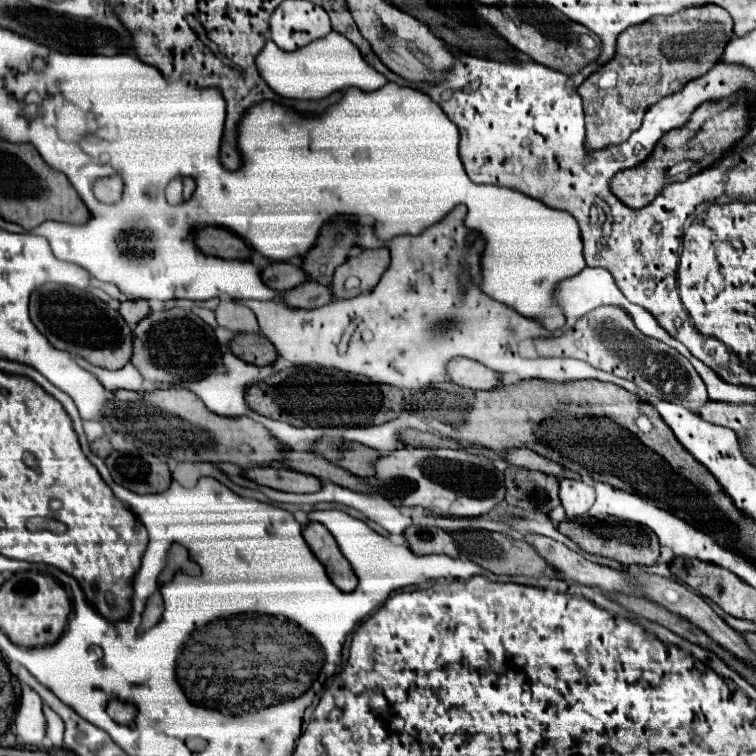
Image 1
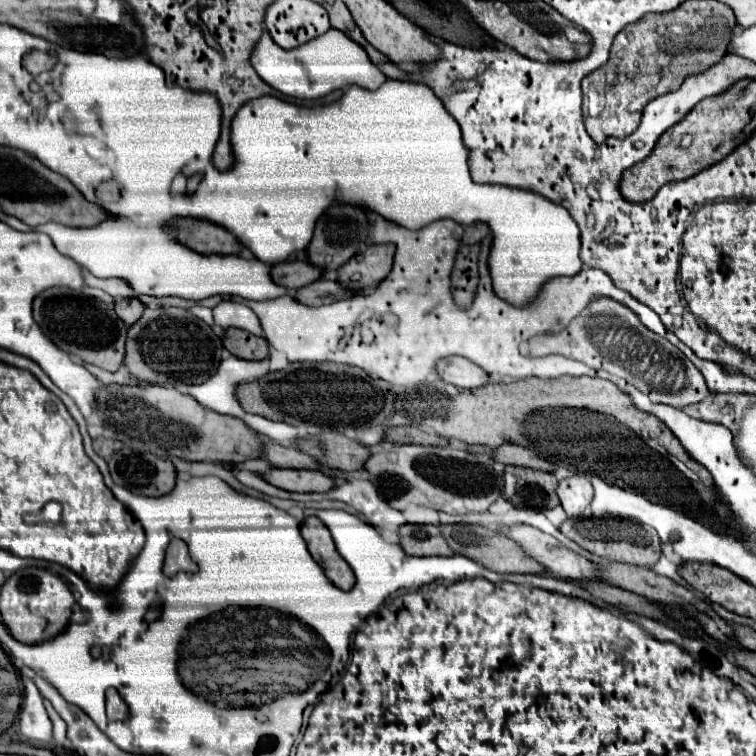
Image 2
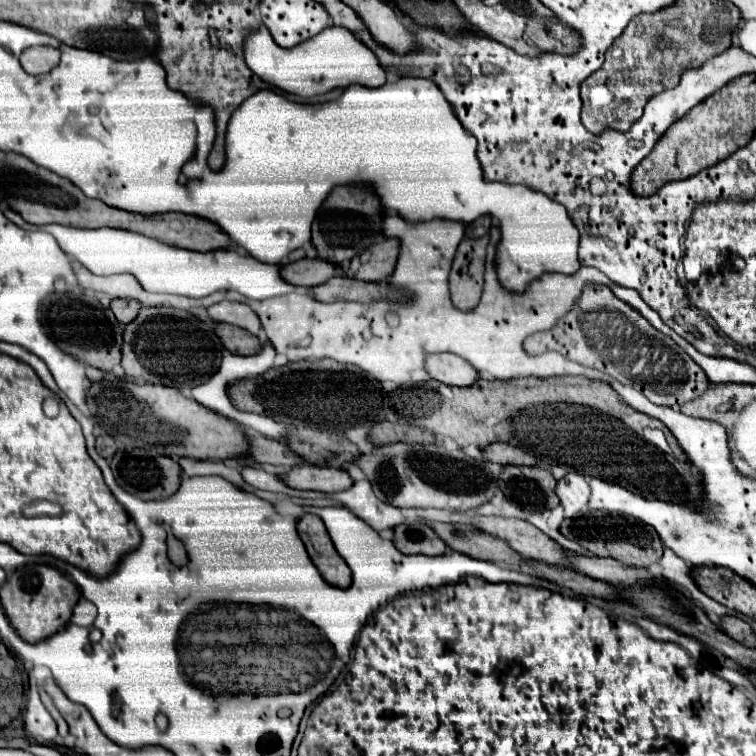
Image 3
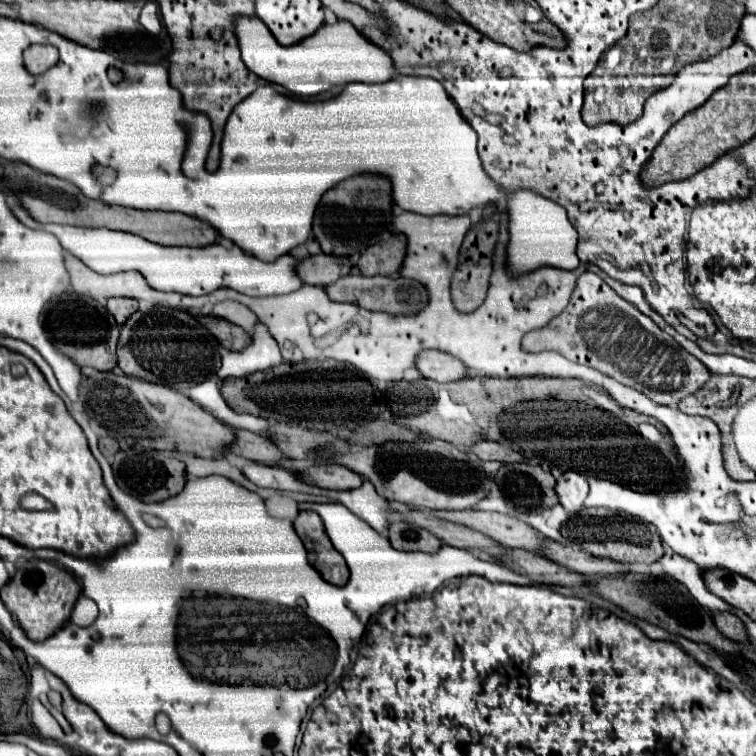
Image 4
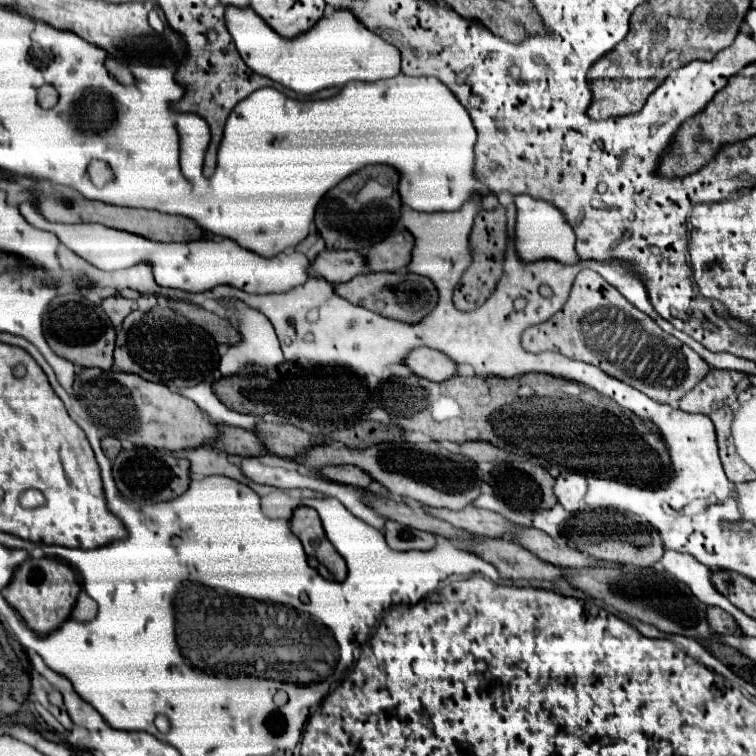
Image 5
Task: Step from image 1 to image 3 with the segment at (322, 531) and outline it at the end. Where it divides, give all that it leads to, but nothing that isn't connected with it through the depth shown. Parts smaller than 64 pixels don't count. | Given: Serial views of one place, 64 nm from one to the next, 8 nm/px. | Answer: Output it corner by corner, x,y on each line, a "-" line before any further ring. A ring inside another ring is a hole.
304,514
298,520
298,534
324,580
336,588
348,588
352,584
352,572
336,552
324,522
314,514

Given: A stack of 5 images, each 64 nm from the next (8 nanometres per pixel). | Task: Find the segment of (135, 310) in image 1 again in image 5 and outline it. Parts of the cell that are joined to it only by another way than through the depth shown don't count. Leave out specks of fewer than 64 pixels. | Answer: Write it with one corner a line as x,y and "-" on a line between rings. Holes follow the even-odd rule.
112,296
112,298
106,298
106,300
102,302
102,308
104,308
104,312
108,312
112,324
114,324
114,326
120,326
122,320
124,320
132,310
138,308
138,304
136,304
136,300
130,300
130,298

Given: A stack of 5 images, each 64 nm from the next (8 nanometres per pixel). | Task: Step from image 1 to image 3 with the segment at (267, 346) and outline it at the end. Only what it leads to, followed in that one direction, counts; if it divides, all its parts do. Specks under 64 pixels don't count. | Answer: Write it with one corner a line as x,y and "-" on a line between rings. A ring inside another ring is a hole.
216,324
216,336
220,336
224,348
230,350
232,354
250,356
250,354
260,352
262,348
262,342
256,336
232,324

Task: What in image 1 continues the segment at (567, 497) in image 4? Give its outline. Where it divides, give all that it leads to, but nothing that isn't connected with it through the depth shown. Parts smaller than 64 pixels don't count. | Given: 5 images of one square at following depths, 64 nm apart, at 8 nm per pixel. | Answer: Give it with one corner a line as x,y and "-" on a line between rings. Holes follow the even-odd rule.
562,480
560,482
560,500
570,520
584,518
594,504
594,488
580,480

